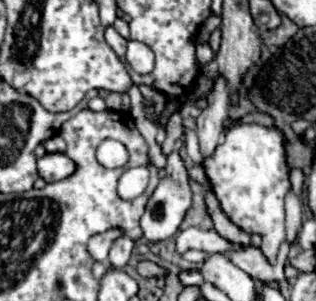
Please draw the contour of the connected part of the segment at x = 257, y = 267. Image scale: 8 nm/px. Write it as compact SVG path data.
M290 243L281 245L279 253L279 264L270 265L262 251L258 247L246 247L244 251L228 251L228 259L232 259L232 263L236 263L242 271L246 271L250 277L262 281L262 283L278 283L284 279L284 267L288 259Z

